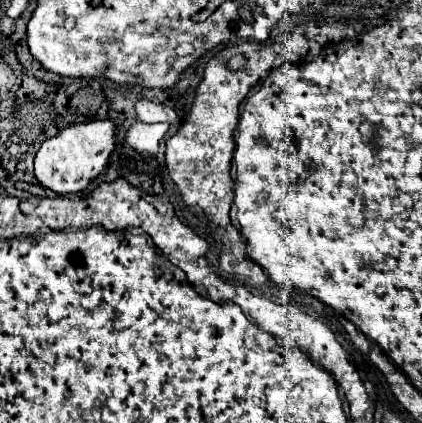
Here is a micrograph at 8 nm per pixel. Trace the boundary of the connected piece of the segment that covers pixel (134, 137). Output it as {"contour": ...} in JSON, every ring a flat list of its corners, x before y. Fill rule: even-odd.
{"contour":[[136,121,136,123,126,131,124,141,126,141,132,149,136,149,136,151,156,153,160,141,162,141,164,135,168,133,168,127,170,127,168,123,154,123,154,125,148,125,148,123]]}

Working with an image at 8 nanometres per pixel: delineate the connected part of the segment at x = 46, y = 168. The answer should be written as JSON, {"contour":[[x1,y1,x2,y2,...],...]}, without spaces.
{"contour":[[112,121,76,123,62,129,58,135,42,143,38,153,34,155,34,175,42,187,52,189,54,193,60,193,60,195,80,193,104,169,112,151,114,151,114,123]]}

